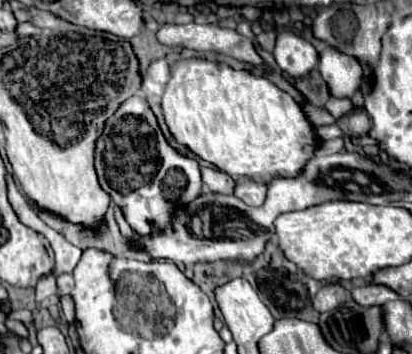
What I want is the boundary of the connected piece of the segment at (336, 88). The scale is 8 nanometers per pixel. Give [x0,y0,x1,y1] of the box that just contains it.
[317,46,363,98]

